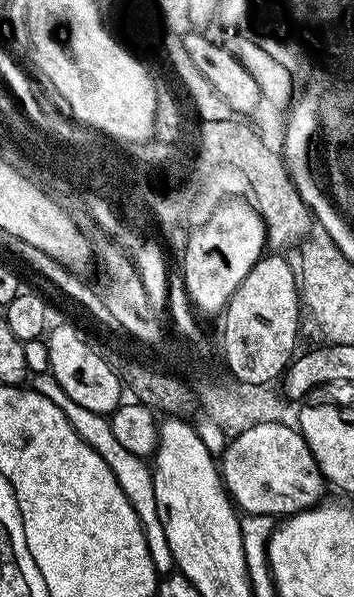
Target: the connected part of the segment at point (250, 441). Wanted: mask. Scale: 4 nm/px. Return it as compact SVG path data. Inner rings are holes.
M282 422L259 423L243 434L229 438L226 450L222 452L220 458L220 472L222 484L226 486L230 500L243 514L252 516L282 519L287 515L303 513L305 509L313 509L319 504L323 500L322 492L328 489L309 443L297 428L285 426Z

